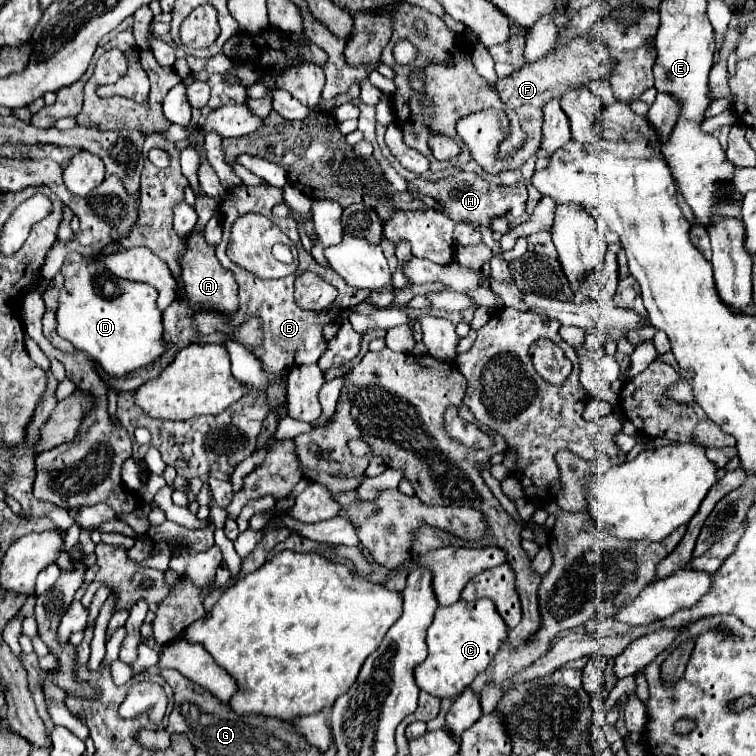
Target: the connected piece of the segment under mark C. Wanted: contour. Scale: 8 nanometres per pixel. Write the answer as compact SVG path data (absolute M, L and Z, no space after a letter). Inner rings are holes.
M482 598L480 602L456 602L446 608L438 608L434 622L428 628L426 644L428 656L414 668L414 680L420 690L436 698L452 698L462 694L472 680L488 668L500 650L502 638L508 636L508 628L500 614L496 614L492 602Z

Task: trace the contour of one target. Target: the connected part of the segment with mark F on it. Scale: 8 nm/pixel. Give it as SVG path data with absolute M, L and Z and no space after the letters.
M576 38L564 50L546 54L534 64L524 64L522 68L514 70L510 76L498 78L498 82L492 84L492 90L502 100L506 100L506 106L516 110L522 120L522 128L528 136L526 146L522 148L522 164L530 156L534 156L540 148L542 120L544 120L542 106L552 98L560 98L560 94L564 94L564 90L570 90L572 86L588 84L590 78L598 78L600 74L602 78L606 78L608 70L612 70L612 66L608 66L608 50L604 50L604 46L592 46L592 42L588 42L586 38Z

